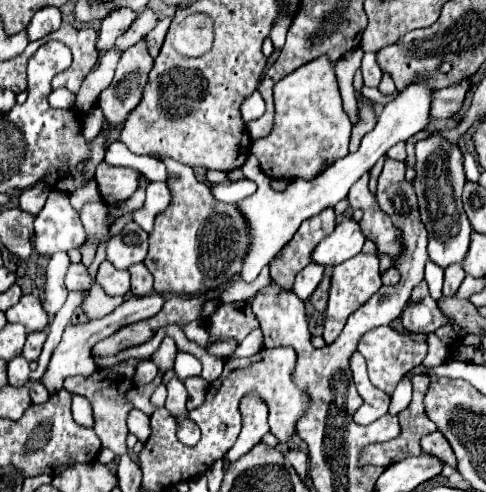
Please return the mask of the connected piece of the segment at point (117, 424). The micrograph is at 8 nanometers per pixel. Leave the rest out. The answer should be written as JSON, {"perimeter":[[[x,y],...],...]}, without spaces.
{"perimeter":[[[124,360],[120,364],[116,364],[114,368],[100,368],[100,372],[96,372],[96,376],[70,376],[68,380],[64,380],[64,388],[70,394],[80,394],[84,398],[90,400],[92,408],[94,408],[94,432],[98,434],[102,448],[110,448],[112,452],[116,452],[116,456],[126,454],[126,436],[128,436],[128,426],[126,426],[126,418],[128,412],[134,408],[130,404],[130,400],[126,398],[126,392],[134,386],[134,372],[140,360]]]}

